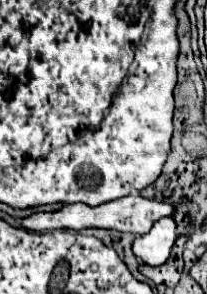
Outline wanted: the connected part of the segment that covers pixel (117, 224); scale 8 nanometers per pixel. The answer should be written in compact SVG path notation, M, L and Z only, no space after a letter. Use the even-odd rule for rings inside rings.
M129 195L99 207L87 207L85 203L77 203L71 207L63 207L55 213L35 213L27 219L23 219L23 227L29 231L55 231L55 229L73 229L73 231L81 231L87 227L99 227L99 229L113 229L113 231L127 231L133 235L143 235L151 229L151 225L161 219L161 217L173 217L175 215L175 207L165 203L165 201L155 201L155 199L145 199L141 195Z

